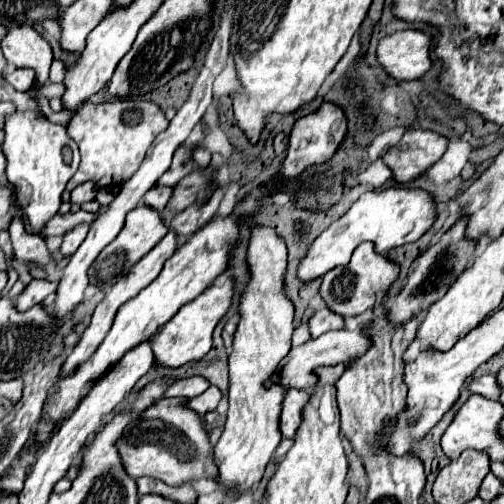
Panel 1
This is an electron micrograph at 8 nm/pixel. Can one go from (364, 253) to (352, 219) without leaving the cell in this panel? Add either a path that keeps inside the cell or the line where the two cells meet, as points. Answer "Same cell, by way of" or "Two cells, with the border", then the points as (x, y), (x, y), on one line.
Two cells, with the border (322, 277), (329, 270), (337, 266), (347, 265), (355, 248), (363, 242), (375, 244), (375, 250), (378, 250), (380, 253), (388, 253)

